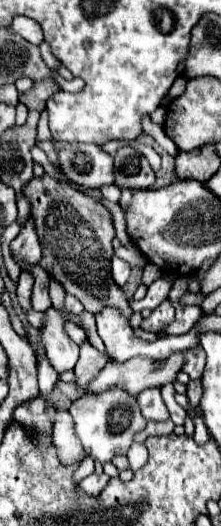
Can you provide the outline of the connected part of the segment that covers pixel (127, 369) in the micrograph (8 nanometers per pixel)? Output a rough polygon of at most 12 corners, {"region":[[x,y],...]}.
{"region":[[183,352],[165,364],[143,356],[109,362],[83,394],[123,388],[137,396],[177,378]]}

